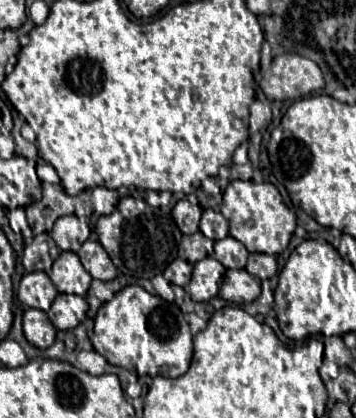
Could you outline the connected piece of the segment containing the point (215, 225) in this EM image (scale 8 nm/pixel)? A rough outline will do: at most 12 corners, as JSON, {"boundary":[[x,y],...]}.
{"boundary":[[205,209],[199,231],[219,241],[229,235],[229,223],[217,209]]}

